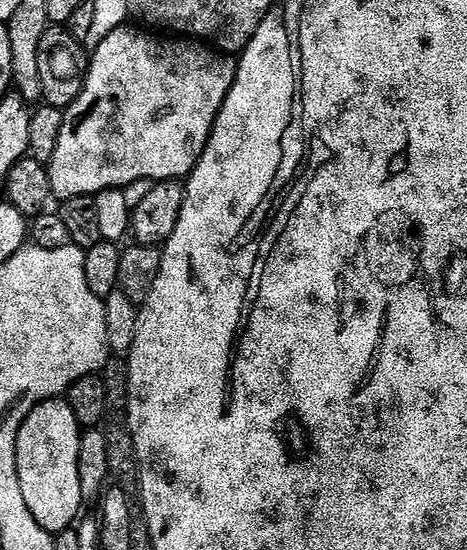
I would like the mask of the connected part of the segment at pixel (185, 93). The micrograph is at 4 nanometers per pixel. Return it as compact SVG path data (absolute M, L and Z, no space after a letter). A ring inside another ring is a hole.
M122 27L111 31L107 39L103 39L92 50L89 62L89 72L85 78L85 88L81 90L73 102L64 110L65 118L59 121L57 131L57 146L53 156L47 162L49 171L49 192L58 202L69 203L74 199L89 199L94 195L102 193L105 189L124 190L130 185L138 182L160 183L162 181L177 181L188 178L193 169L199 163L203 151L209 142L209 136L217 122L219 111L231 91L231 87L237 78L237 61L232 56L226 55L208 44L197 39L173 39L177 41L164 41L164 36L154 35L149 31L142 31L140 28L129 29Z

